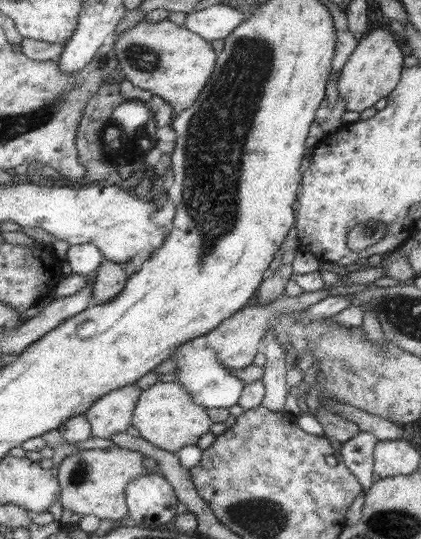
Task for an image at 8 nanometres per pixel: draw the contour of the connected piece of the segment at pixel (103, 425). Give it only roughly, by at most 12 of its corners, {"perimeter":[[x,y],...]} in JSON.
{"perimeter":[[136,382],[99,398],[87,413],[91,436],[109,440],[132,425]]}

